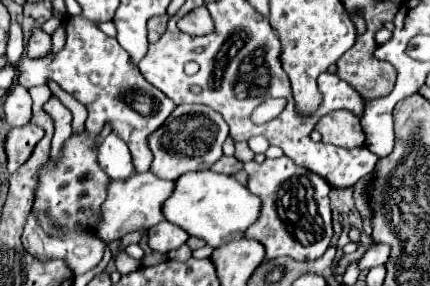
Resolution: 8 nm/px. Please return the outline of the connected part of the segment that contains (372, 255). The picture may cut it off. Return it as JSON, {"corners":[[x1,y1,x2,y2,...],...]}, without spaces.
{"corners":[[378,244,360,258,358,266,360,270,370,270,372,266,384,266,388,262,388,256,390,256,390,248,386,248,386,244]]}

